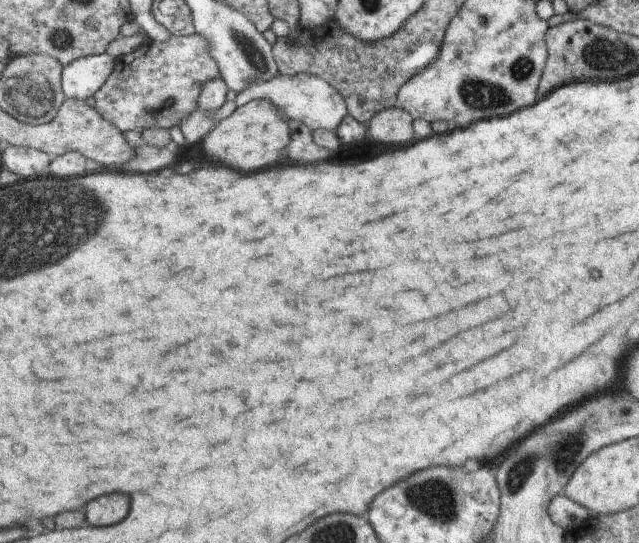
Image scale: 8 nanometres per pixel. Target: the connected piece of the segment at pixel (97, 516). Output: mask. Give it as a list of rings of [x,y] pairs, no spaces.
[[[117,494],[103,496],[93,500],[87,506],[87,520],[93,526],[111,526],[121,522],[129,514],[129,498],[121,494],[121,500],[117,502]]]

